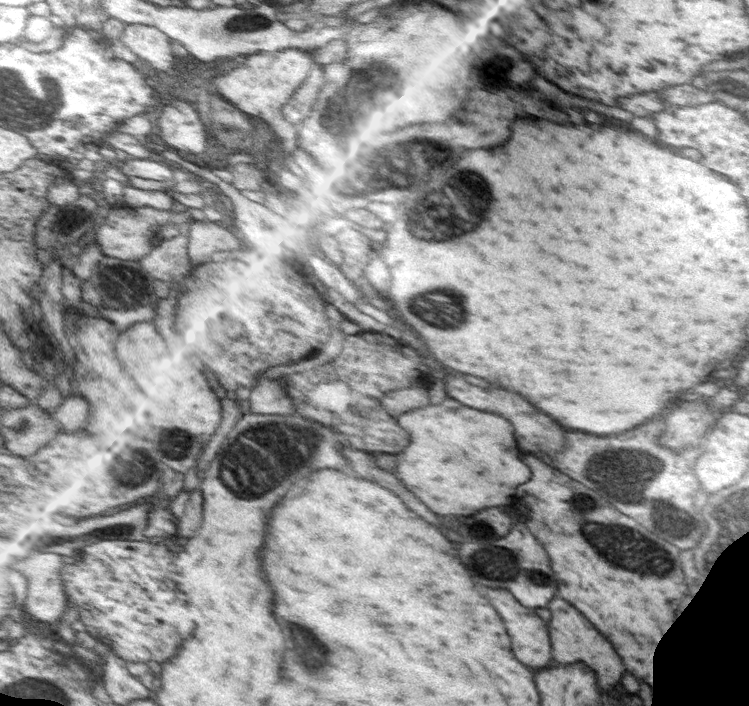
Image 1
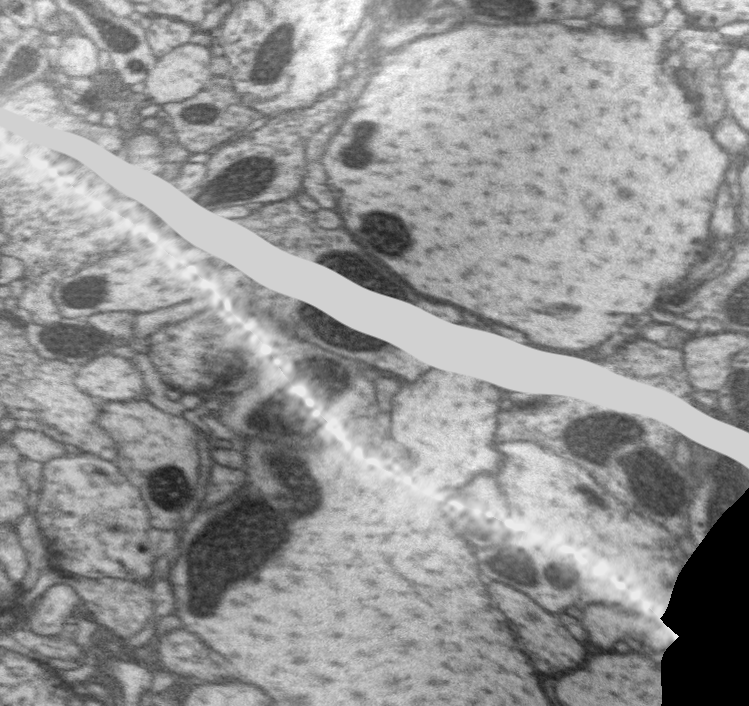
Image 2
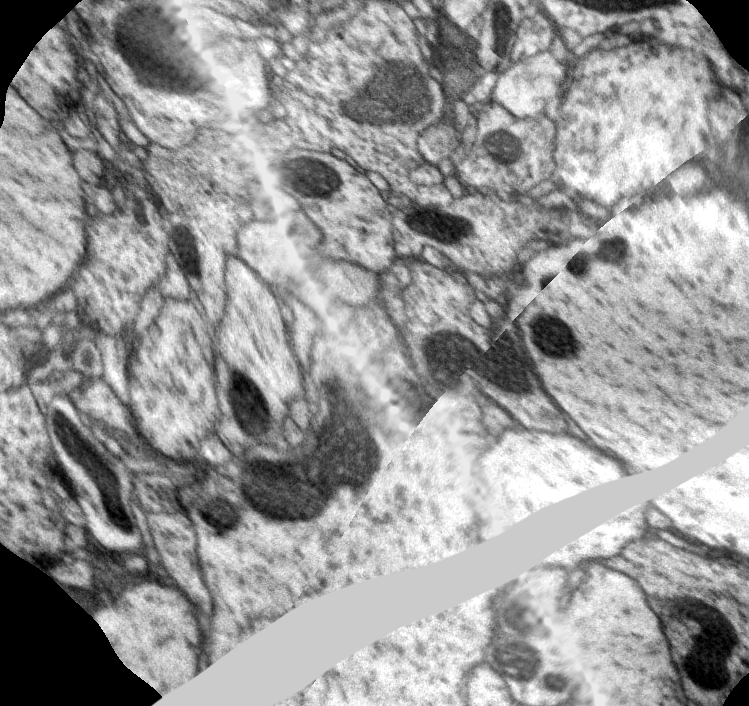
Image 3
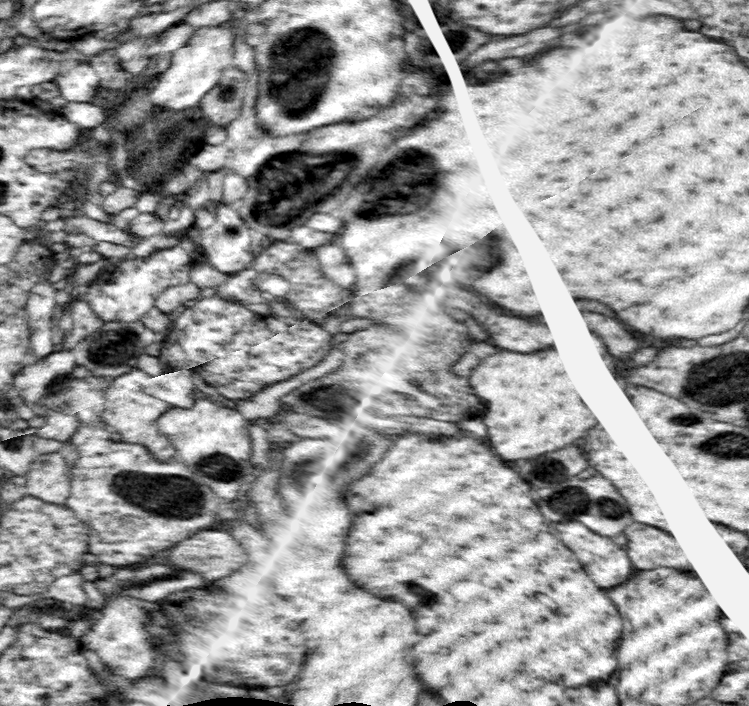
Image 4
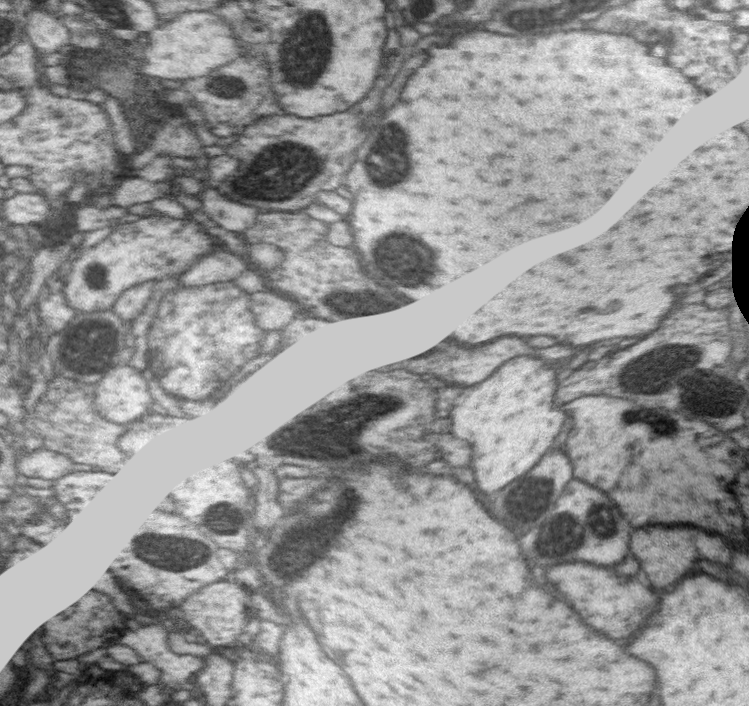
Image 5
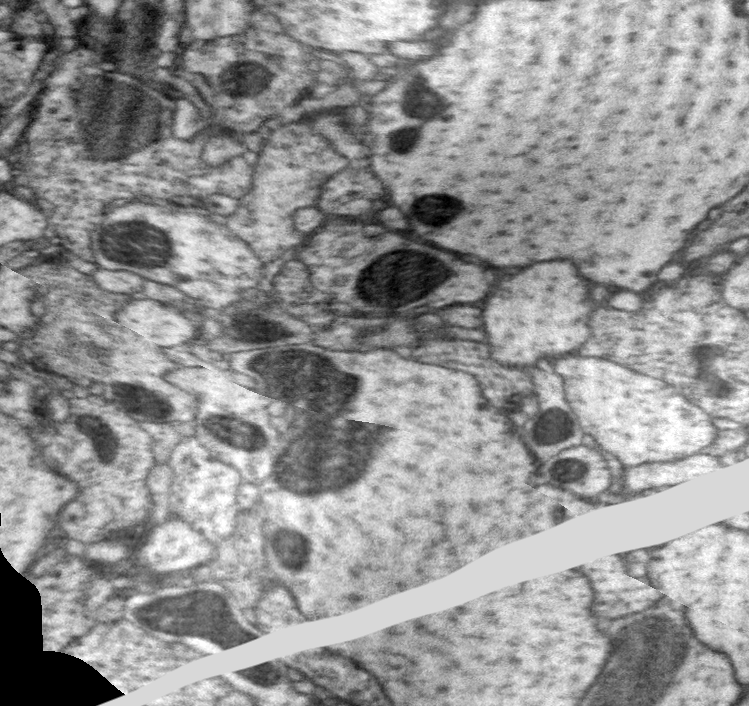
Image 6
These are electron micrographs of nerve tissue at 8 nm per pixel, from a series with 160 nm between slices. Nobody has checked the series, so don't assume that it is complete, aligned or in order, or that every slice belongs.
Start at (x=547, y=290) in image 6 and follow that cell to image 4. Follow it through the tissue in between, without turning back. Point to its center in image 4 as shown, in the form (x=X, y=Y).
(x=535, y=406)

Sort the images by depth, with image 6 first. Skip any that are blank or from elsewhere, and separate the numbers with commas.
6, 3, 2, 5, 4, 1

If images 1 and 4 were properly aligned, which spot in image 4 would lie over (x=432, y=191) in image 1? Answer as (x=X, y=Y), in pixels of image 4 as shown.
(x=367, y=190)

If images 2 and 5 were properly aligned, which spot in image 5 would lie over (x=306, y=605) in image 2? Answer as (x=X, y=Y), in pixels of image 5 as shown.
(x=371, y=598)

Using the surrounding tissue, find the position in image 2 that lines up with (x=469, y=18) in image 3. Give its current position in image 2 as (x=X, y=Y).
(x=99, y=54)

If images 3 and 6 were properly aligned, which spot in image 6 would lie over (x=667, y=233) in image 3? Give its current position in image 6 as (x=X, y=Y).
(x=464, y=76)

